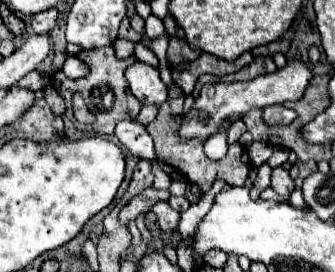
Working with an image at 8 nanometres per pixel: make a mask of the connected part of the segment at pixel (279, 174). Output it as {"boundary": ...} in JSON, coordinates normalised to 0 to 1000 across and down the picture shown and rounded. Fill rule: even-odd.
{"boundary":[[[833,610],[833,618],[821,618],[815,640],[809,640],[809,691],[815,691],[833,721],[845,721],[845,728],[857,735],[863,713],[875,706],[875,691],[881,691],[881,669],[875,669],[875,654],[863,647],[863,632]]]}

